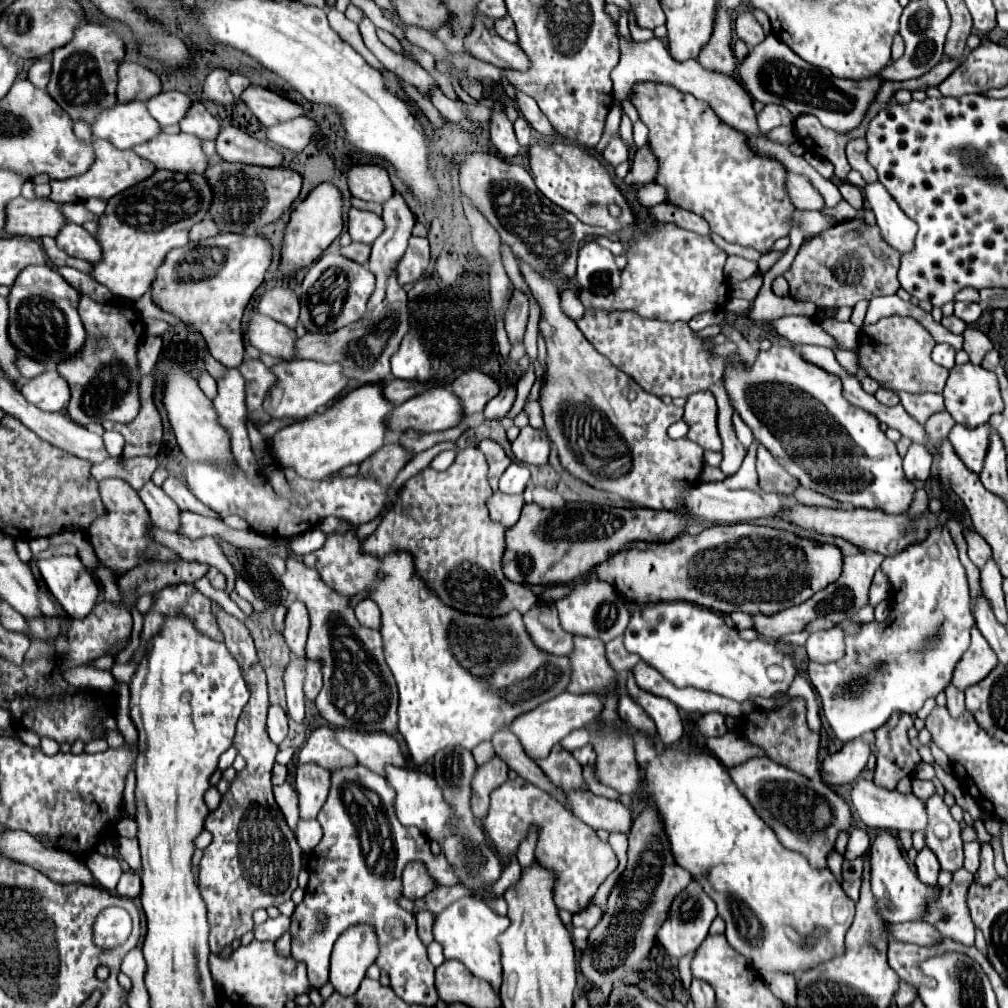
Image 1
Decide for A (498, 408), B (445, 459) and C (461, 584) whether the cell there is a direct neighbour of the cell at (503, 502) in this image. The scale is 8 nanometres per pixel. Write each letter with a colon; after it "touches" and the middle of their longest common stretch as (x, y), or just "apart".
A: apart
B: apart
C: touches (489, 514)

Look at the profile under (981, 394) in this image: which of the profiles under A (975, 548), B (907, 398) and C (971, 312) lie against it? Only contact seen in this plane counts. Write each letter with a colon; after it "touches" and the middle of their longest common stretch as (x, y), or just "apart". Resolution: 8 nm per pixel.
A: apart
B: touches (943, 400)
C: apart

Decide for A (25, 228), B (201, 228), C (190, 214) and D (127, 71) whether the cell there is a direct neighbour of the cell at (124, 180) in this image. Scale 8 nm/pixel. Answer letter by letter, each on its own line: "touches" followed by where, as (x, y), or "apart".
A: touches (55, 201)
B: apart
C: touches (132, 185)
D: apart

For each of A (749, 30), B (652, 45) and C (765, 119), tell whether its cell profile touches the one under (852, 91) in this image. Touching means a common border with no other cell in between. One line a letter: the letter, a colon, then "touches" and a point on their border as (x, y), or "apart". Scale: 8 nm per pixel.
A: touches (758, 43)
B: touches (744, 89)
C: touches (783, 107)

